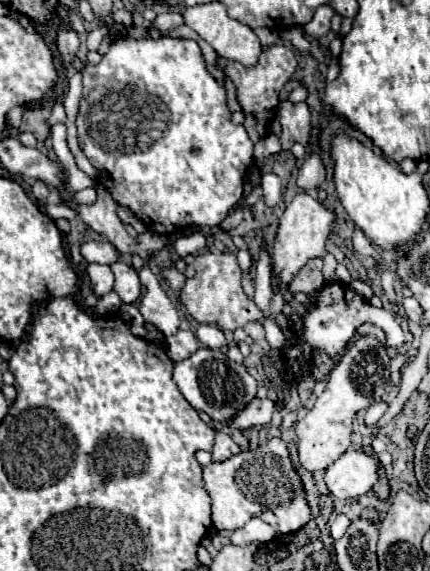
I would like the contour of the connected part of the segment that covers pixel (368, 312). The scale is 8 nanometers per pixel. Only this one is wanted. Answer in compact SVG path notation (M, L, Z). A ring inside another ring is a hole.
M333 282L331 286L325 286L319 296L317 296L317 304L309 310L309 314L303 318L301 324L301 332L299 332L299 340L297 344L287 352L287 358L297 358L305 364L307 374L311 372L311 364L313 364L313 354L315 350L325 350L331 358L337 358L339 354L345 352L347 344L353 340L355 330L363 324L363 322L373 322L377 326L381 326L387 334L387 346L399 350L407 338L405 332L401 330L401 326L397 324L393 312L385 310L385 308L375 308L371 306L365 298L357 296L351 288Z

